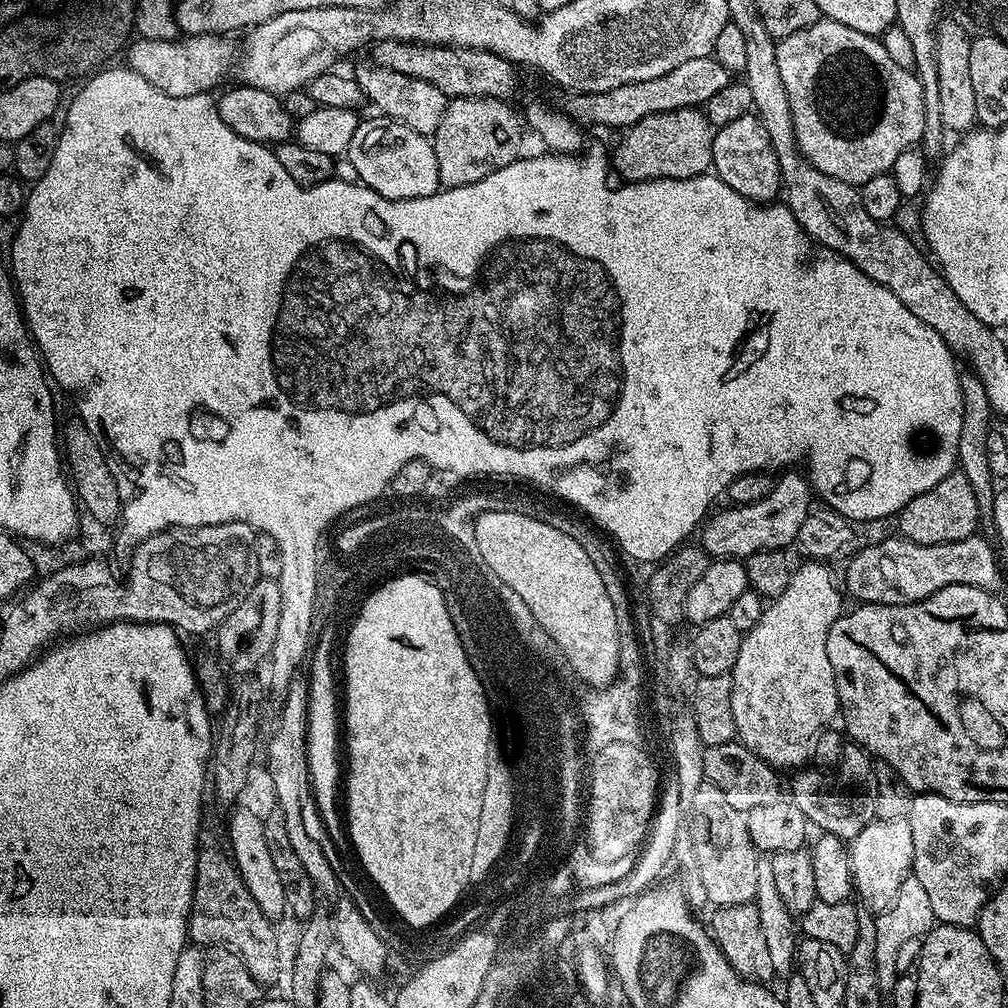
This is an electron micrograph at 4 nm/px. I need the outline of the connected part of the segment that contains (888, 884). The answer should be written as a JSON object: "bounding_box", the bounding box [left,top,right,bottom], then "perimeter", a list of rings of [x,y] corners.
{"bounding_box":[848,818,914,914],"perimeter":[[[908,818],[874,819],[852,839],[848,850],[852,884],[855,895],[860,896],[859,903],[873,914],[884,912],[894,902],[899,887],[912,871],[912,855],[914,854],[914,838],[910,838],[910,822]]]}

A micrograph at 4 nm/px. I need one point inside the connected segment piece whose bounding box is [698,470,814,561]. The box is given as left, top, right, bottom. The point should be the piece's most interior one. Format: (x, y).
(773, 523)

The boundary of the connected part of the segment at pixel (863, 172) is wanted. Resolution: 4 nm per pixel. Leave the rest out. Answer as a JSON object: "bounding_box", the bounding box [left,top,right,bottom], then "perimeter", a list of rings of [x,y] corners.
{"bounding_box":[776,18,923,186],"perimeter":[[[821,18],[814,26],[806,26],[806,30],[798,30],[798,34],[790,34],[779,41],[776,62],[786,98],[790,100],[800,152],[812,167],[822,170],[822,174],[859,186],[870,182],[870,178],[891,173],[898,154],[923,141],[922,82],[918,82],[913,69],[898,66],[898,62],[891,60],[883,39],[858,34],[858,30],[842,26],[842,22]]]}

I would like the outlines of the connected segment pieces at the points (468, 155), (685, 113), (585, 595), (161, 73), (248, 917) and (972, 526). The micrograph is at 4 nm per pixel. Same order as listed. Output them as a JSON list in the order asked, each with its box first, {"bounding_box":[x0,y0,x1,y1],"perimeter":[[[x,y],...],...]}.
[{"bounding_box":[430,98,526,188],"perimeter":[[[494,98],[449,99],[446,114],[442,114],[438,130],[430,137],[434,158],[438,158],[438,178],[444,188],[473,184],[521,159],[520,143],[526,128],[521,113],[512,106],[509,101]]]},{"bounding_box":[610,108,714,182],"perimeter":[[[678,108],[669,112],[654,114],[650,118],[642,118],[642,122],[632,124],[623,133],[624,136],[616,144],[616,153],[610,156],[610,164],[624,182],[638,180],[685,180],[695,176],[703,176],[712,168],[712,138],[714,129],[708,117],[700,108]]]},{"bounding_box":[475,512,620,689],"perimeter":[[[484,512],[475,518],[479,551],[486,558],[486,566],[506,582],[530,606],[530,614],[538,618],[542,630],[554,638],[560,655],[568,662],[576,677],[594,689],[607,689],[620,671],[618,618],[615,604],[606,594],[605,584],[593,560],[586,554],[583,546],[570,538],[569,534],[556,530],[546,522],[524,512]]]},{"bounding_box":[126,35,232,98],"perimeter":[[[185,35],[168,41],[136,38],[127,49],[129,52],[126,64],[133,72],[140,74],[150,86],[156,86],[162,94],[186,98],[199,92],[211,93],[221,87],[219,84],[223,82],[224,75],[232,64],[232,44],[228,40],[231,39],[224,36]]]},{"bounding_box":[188,847,280,986],"perimeter":[[[205,847],[196,858],[196,885],[192,891],[192,909],[188,911],[188,938],[196,946],[233,949],[246,962],[246,970],[262,986],[280,976],[280,940],[273,921],[254,902],[246,890],[240,872],[227,855]]]},{"bounding_box":[898,470,982,546],"perimeter":[[[959,470],[942,478],[942,482],[926,490],[926,494],[918,494],[918,498],[914,498],[898,513],[899,520],[899,535],[903,539],[926,546],[962,542],[966,538],[977,535],[979,528],[976,527],[982,523],[974,486],[970,486],[970,478],[966,478],[966,474]]]}]

